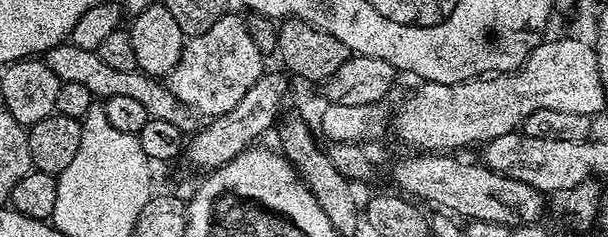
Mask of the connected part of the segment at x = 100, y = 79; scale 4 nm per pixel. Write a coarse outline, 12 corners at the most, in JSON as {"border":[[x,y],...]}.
{"border":[[70,41],[44,55],[63,83],[83,85],[101,100],[134,98],[151,119],[184,135],[197,112],[159,78],[121,72],[93,48]]}

